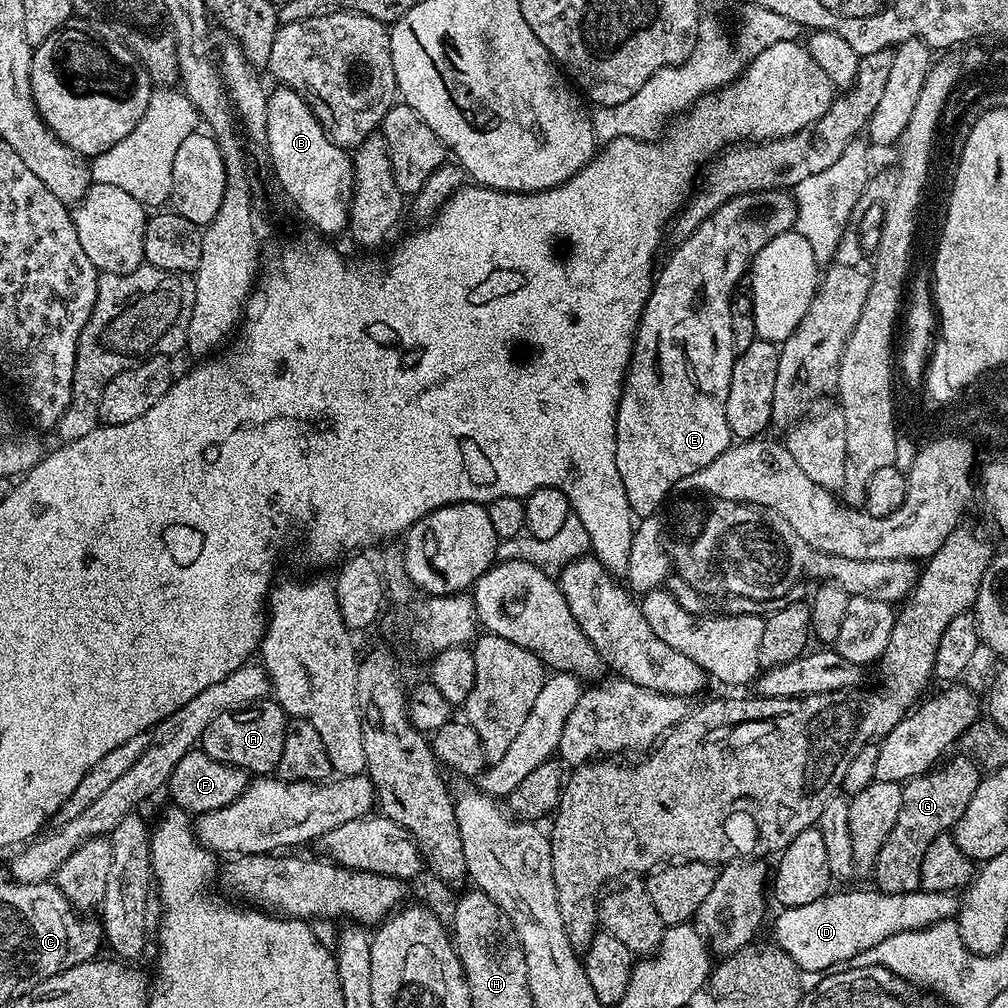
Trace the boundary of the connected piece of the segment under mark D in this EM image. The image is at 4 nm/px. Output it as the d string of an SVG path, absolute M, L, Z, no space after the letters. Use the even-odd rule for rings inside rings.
M879 890L872 892L829 891L818 902L806 906L784 908L776 920L775 947L780 948L805 973L824 974L837 966L847 965L855 956L863 957L878 942L894 934L919 928L929 928L943 920L951 920L960 911L961 901L956 892L903 892L890 894Z

